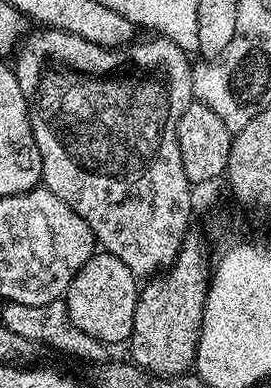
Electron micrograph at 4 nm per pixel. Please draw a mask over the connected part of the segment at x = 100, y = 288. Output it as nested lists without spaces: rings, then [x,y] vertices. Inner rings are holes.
[[[96,253],[84,265],[81,273],[77,273],[77,277],[73,277],[73,281],[69,285],[65,296],[69,317],[72,319],[72,323],[77,325],[77,328],[84,333],[89,333],[89,336],[95,337],[97,341],[108,345],[115,345],[115,343],[126,344],[133,333],[133,313],[137,309],[140,290],[141,287],[137,282],[137,277],[127,268],[125,261],[117,261],[117,257],[106,253]]]

